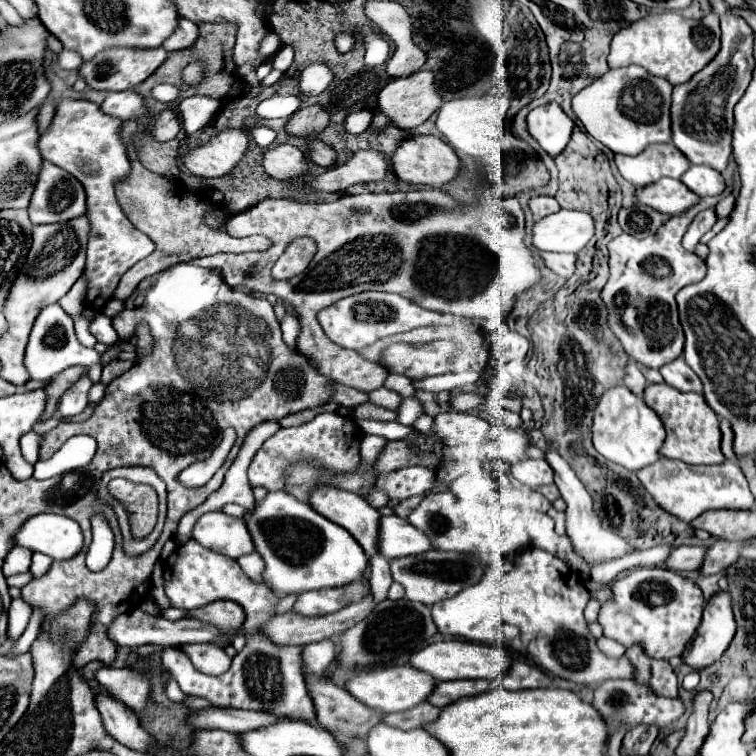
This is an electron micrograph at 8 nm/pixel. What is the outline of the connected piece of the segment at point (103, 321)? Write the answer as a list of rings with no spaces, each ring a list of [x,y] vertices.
[[[98,313],[96,319],[90,323],[90,333],[104,345],[114,345],[118,341],[118,335],[110,323],[110,317]]]

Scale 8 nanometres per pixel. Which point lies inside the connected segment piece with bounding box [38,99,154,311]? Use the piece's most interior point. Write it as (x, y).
(84, 140)

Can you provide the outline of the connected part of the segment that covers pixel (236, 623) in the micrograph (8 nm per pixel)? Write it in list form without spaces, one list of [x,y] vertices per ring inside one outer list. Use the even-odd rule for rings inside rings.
[[[214,601],[212,605],[190,611],[190,617],[208,621],[208,623],[220,627],[224,633],[228,633],[228,631],[236,631],[242,627],[244,609],[240,605],[236,605],[234,601]]]

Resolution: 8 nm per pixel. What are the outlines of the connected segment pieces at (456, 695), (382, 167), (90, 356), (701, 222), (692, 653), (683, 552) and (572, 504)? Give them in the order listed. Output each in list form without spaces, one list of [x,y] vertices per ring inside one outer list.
[[[440,681],[436,683],[432,695],[428,697],[428,703],[436,707],[446,707],[448,703],[454,703],[456,699],[478,695],[490,689],[488,681]]]
[[[362,149],[352,155],[342,167],[330,167],[310,181],[314,191],[344,191],[356,183],[380,181],[390,169],[388,159],[374,149]]]
[[[58,303],[48,305],[40,311],[40,315],[36,317],[36,323],[32,327],[28,347],[26,347],[26,355],[24,355],[24,367],[28,369],[30,379],[52,379],[54,375],[58,375],[60,371],[64,371],[72,365],[86,365],[90,379],[94,383],[100,383],[100,373],[102,373],[100,355],[78,343],[78,339],[74,335],[74,323],[62,311],[62,307]]]
[[[706,209],[706,211],[698,213],[696,219],[692,221],[692,225],[688,227],[684,239],[682,239],[684,249],[686,251],[694,251],[696,245],[698,245],[698,241],[700,241],[700,237],[704,233],[708,233],[716,221],[718,221],[718,215],[714,215],[714,209]]]
[[[718,591],[704,605],[702,625],[694,635],[690,647],[682,655],[684,663],[694,669],[704,669],[716,663],[730,647],[734,633],[736,623],[730,605],[730,595],[726,595],[726,591]]]
[[[680,545],[676,547],[668,561],[666,567],[672,571],[680,571],[680,573],[692,573],[698,571],[698,567],[702,567],[702,563],[706,561],[706,551],[708,547],[700,547],[700,545]]]
[[[546,451],[546,461],[552,465],[556,487],[560,489],[560,495],[568,505],[566,507],[566,535],[570,537],[574,551],[588,563],[588,567],[592,569],[594,565],[600,565],[604,561],[612,561],[612,559],[618,559],[618,557],[624,557],[624,555],[632,553],[634,547],[628,541],[624,541],[620,535],[602,527],[598,515],[594,513],[592,497],[588,495],[584,485],[578,481],[578,477],[570,469],[570,465],[556,451]]]

